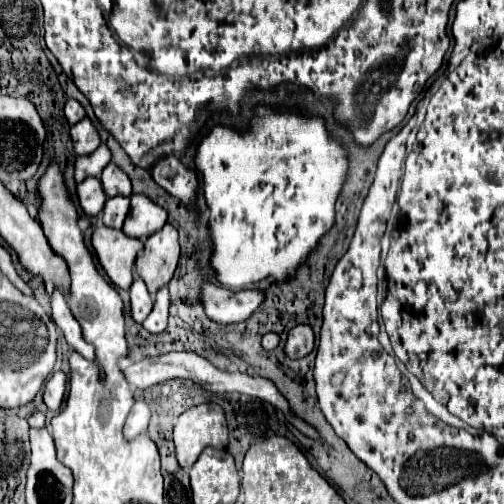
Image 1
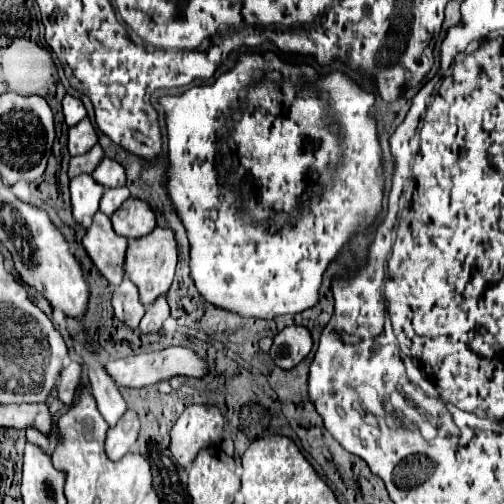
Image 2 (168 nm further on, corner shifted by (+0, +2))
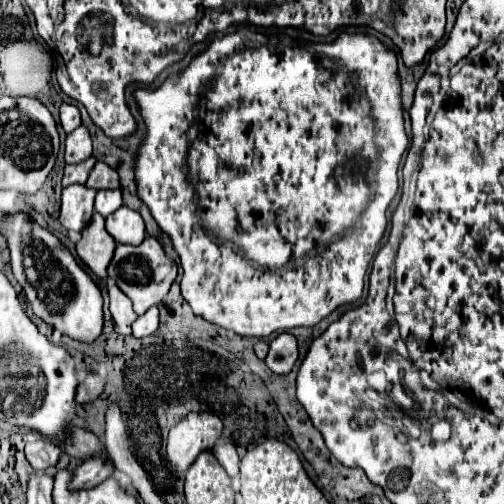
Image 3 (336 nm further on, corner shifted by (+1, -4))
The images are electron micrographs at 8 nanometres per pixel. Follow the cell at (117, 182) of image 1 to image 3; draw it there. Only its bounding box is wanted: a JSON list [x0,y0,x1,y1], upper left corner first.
[85,163,119,189]

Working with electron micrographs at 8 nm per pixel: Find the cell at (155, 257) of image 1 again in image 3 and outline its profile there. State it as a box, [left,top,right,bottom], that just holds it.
[109,237,177,315]

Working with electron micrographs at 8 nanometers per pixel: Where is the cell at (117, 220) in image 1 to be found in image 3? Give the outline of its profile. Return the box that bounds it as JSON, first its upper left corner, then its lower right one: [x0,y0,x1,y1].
[95,189,123,217]

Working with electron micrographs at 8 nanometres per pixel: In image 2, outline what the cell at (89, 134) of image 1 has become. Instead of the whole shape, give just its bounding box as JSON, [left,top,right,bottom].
[68,119,98,155]

